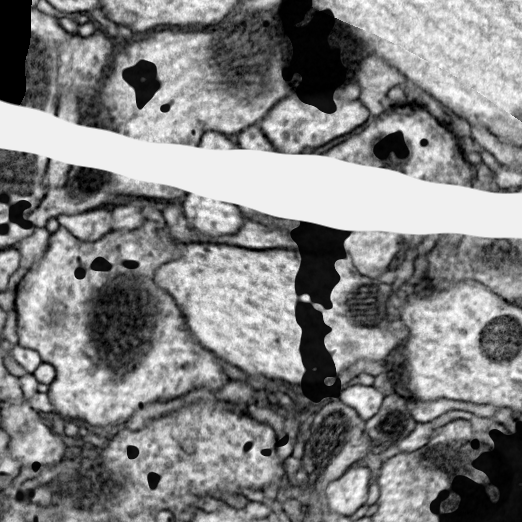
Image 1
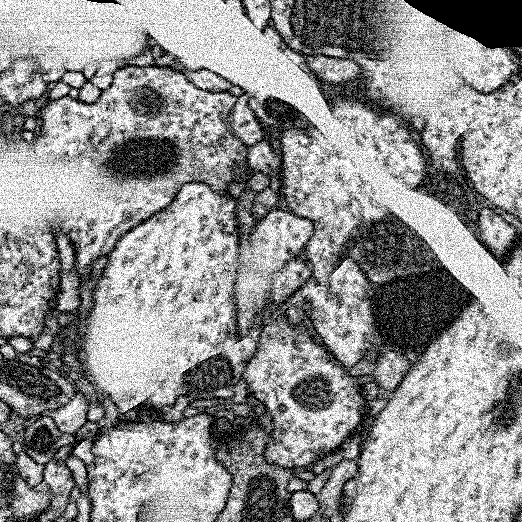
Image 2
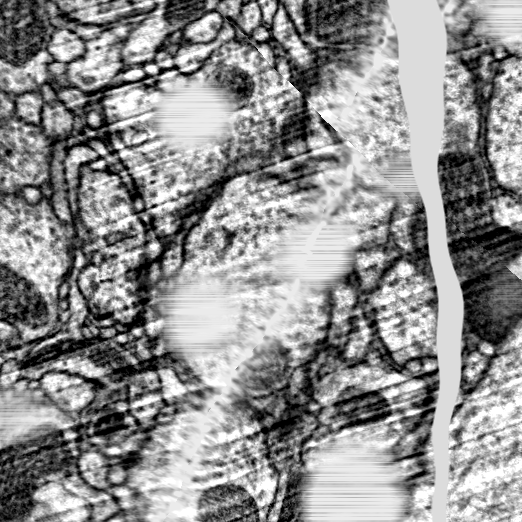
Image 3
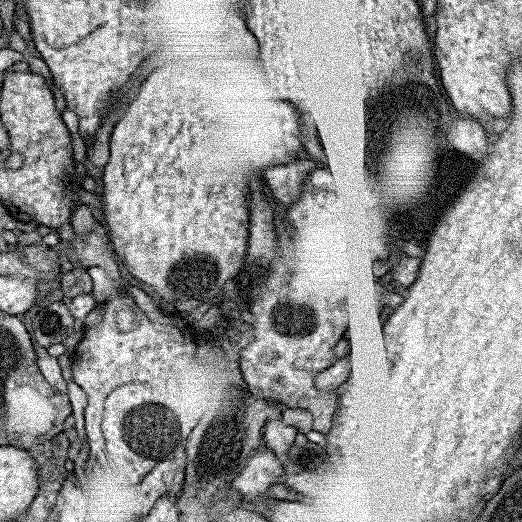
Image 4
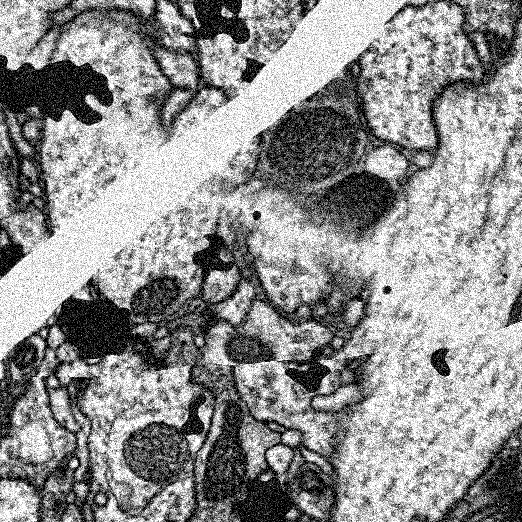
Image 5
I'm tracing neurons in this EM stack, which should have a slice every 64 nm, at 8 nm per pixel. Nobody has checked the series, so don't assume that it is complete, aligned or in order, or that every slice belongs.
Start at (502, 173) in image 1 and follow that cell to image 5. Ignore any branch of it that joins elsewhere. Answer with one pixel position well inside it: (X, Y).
(278, 457)

